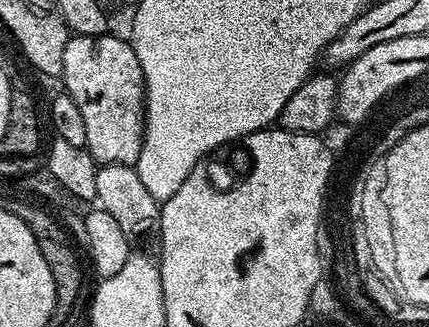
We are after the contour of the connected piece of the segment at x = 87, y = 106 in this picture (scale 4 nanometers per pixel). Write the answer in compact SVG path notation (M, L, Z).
M113 33L104 35L73 35L67 41L67 49L63 53L63 80L65 79L64 90L73 98L75 105L79 105L79 113L83 113L83 121L87 125L87 141L85 147L90 155L97 160L98 164L136 164L137 158L141 156L141 144L145 141L145 129L147 124L147 96L145 94L145 74L139 65L139 57L135 53L132 42L128 38L116 39Z

